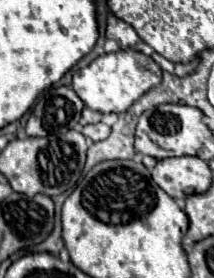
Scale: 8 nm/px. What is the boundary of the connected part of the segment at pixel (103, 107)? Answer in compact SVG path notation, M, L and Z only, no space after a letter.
M116 51L96 57L88 67L74 73L72 89L92 111L108 113L124 113L140 95L148 89L156 87L162 81L162 69L148 57L138 51Z

